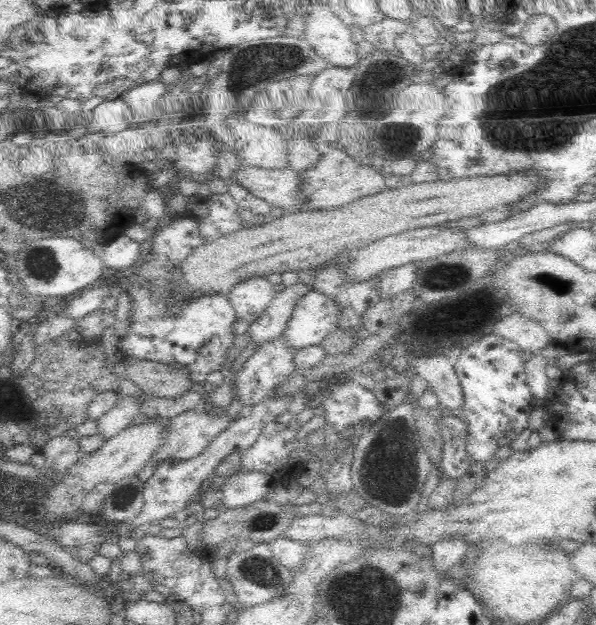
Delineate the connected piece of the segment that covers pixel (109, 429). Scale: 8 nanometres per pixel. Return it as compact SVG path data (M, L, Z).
M121 394L118 404L96 420L96 434L104 436L103 442L130 426L130 421L139 414L142 400Z

